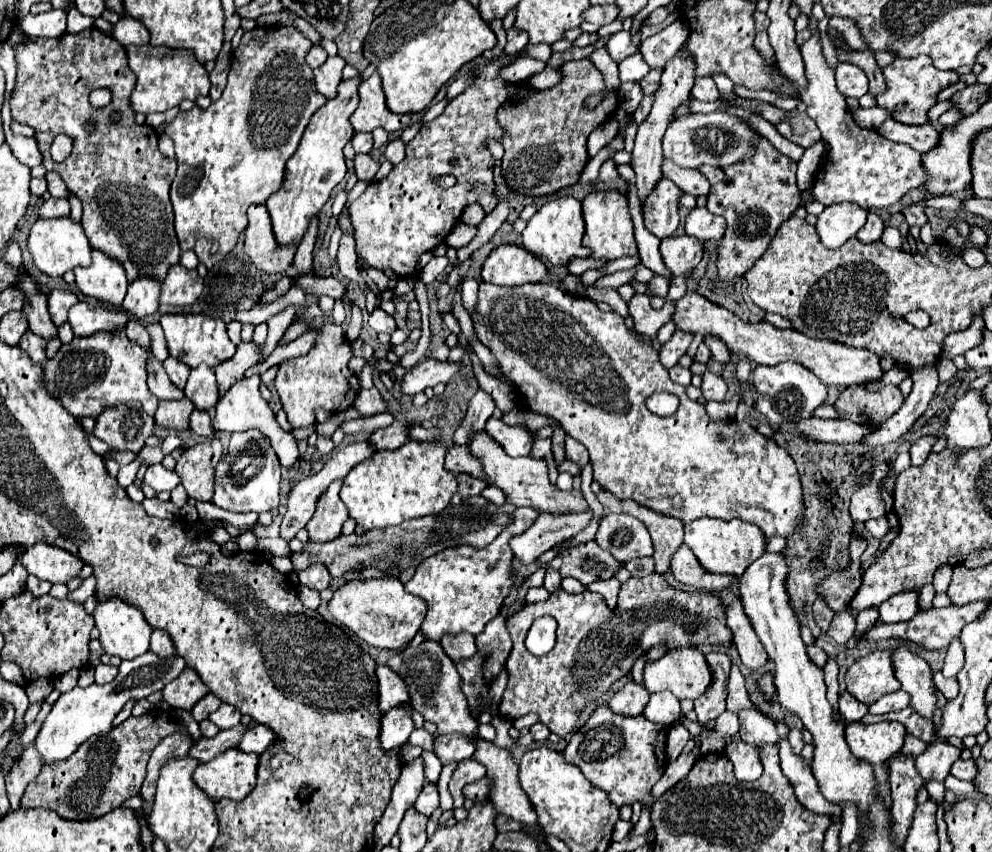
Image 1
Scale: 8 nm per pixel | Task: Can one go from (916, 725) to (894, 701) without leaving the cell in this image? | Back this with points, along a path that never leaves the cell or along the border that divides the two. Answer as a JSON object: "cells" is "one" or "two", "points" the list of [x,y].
{"cells":"two","points":[[868,712],[869,714],[873,715],[884,715],[890,712],[901,711],[906,707],[910,706]]}

